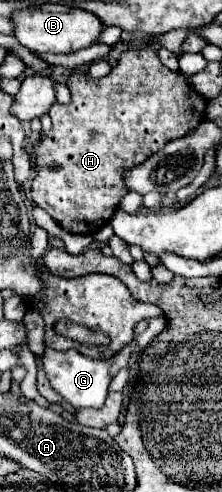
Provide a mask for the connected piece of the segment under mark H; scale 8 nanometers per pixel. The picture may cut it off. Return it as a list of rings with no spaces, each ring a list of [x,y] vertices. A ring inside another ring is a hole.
[[[136,47],[136,49],[128,49],[120,55],[116,67],[112,67],[110,75],[108,77],[100,77],[100,79],[92,79],[88,73],[80,73],[80,71],[74,71],[68,81],[66,81],[68,89],[70,89],[70,95],[72,95],[72,101],[68,105],[62,105],[62,103],[54,103],[50,107],[50,117],[52,117],[52,129],[50,133],[42,135],[36,145],[34,145],[34,169],[36,169],[36,177],[32,179],[32,199],[38,207],[42,207],[44,211],[48,211],[48,215],[68,233],[98,233],[108,221],[110,221],[110,215],[114,215],[120,199],[128,193],[126,191],[126,185],[124,185],[124,171],[130,169],[130,167],[136,167],[138,163],[146,161],[150,155],[158,153],[168,141],[174,141],[182,135],[186,135],[192,129],[198,127],[198,123],[204,119],[204,111],[206,111],[206,103],[204,99],[186,83],[184,75],[182,73],[174,73],[170,69],[166,69],[160,59],[158,59],[158,53],[154,47]]]

